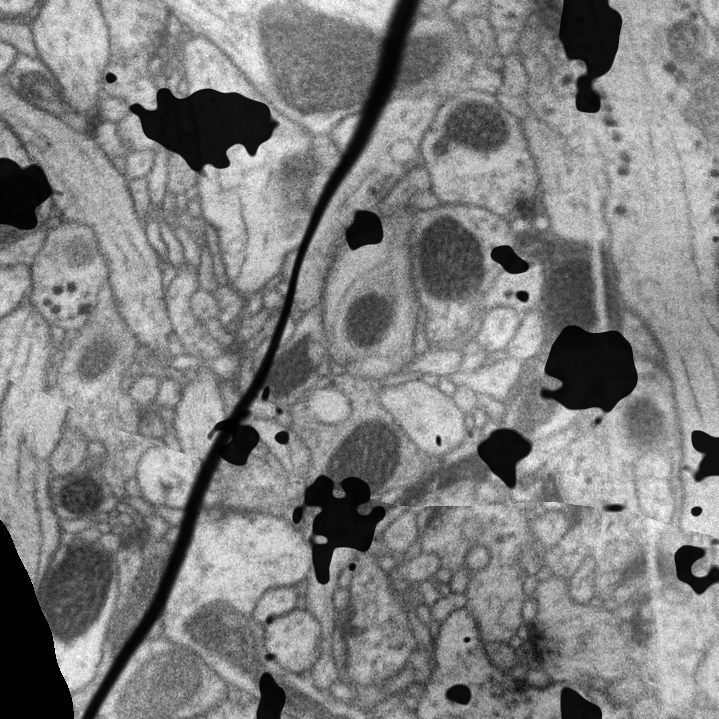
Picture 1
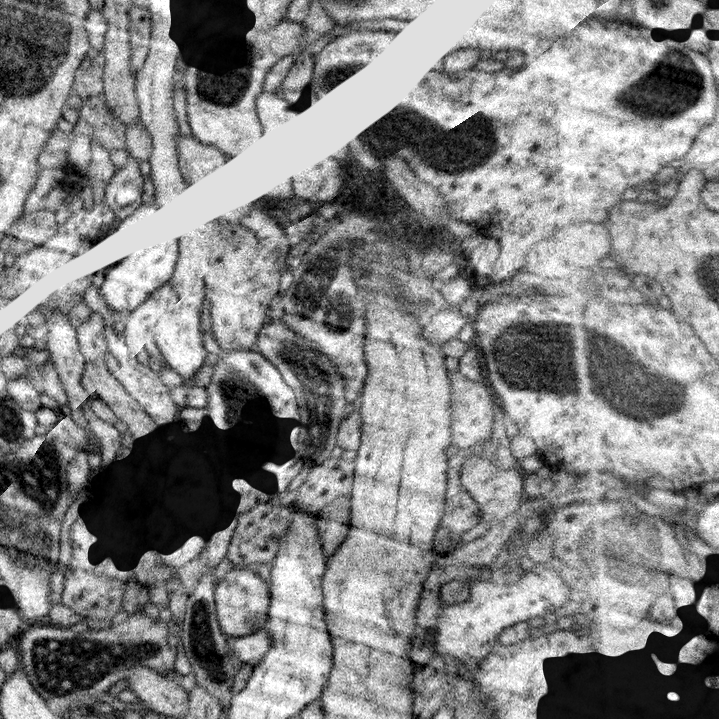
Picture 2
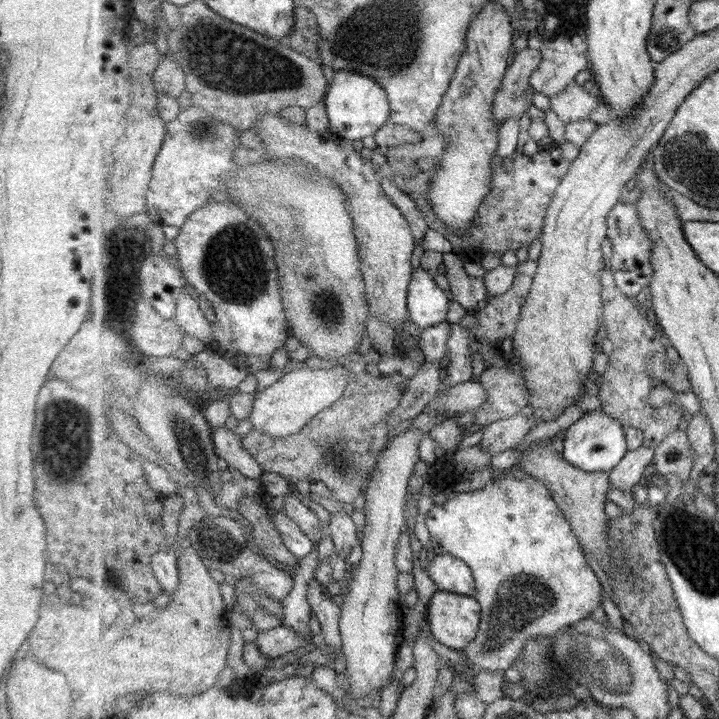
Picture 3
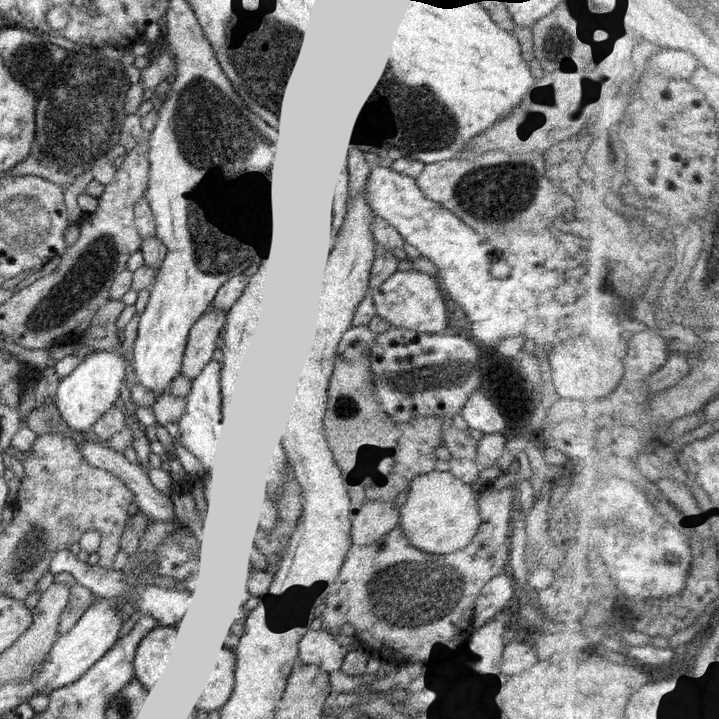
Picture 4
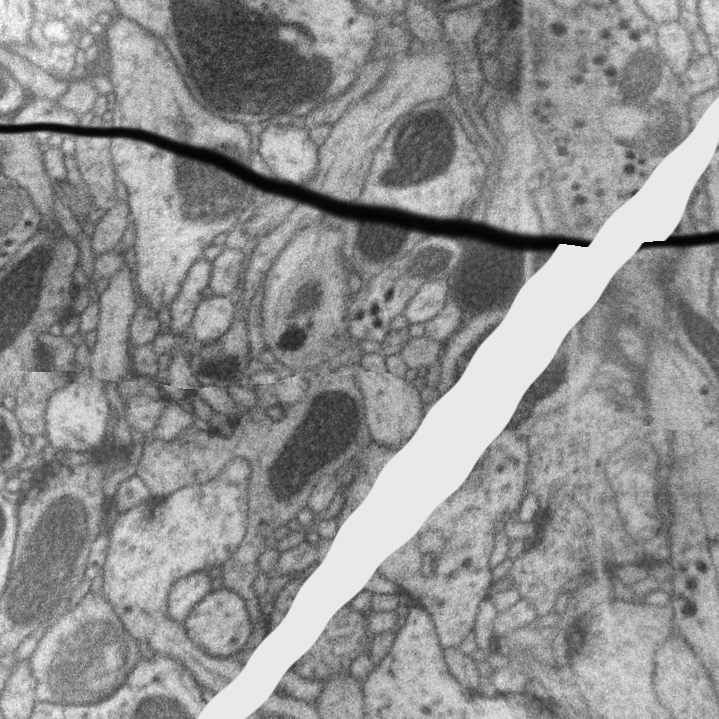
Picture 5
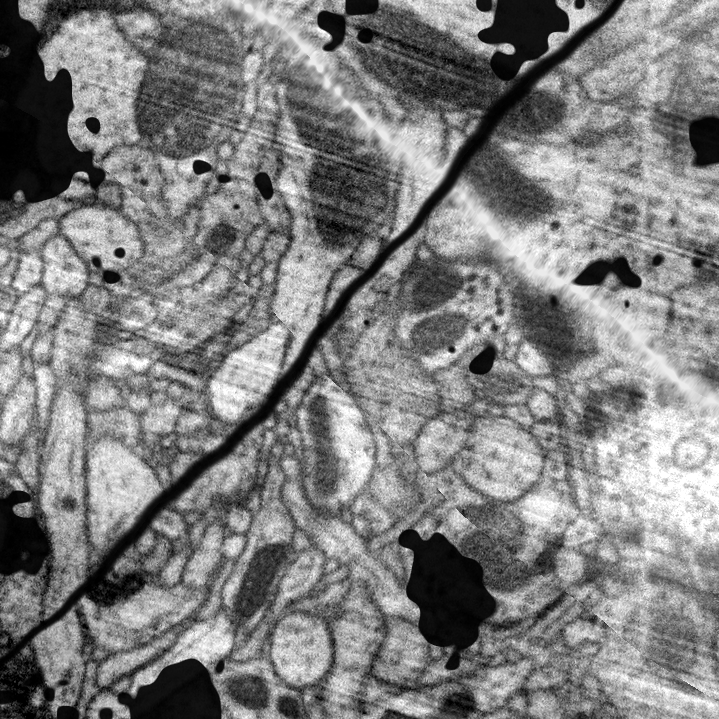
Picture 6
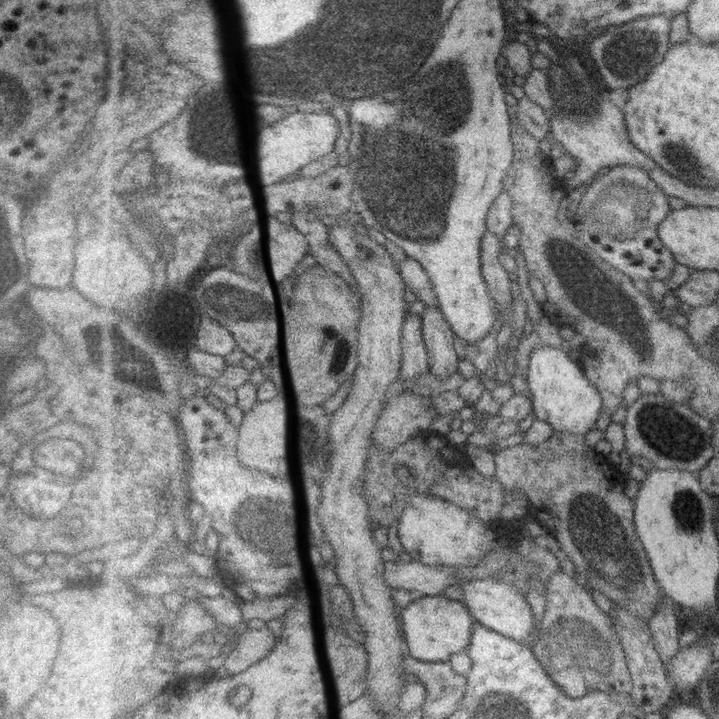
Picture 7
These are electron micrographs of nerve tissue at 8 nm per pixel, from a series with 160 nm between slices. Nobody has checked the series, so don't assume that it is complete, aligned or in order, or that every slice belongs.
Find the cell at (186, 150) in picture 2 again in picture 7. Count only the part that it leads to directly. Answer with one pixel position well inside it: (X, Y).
(438, 339)

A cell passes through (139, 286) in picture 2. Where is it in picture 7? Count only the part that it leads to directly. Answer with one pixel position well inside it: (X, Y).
(562, 396)

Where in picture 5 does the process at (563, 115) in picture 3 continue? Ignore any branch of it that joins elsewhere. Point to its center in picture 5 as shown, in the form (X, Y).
(81, 97)

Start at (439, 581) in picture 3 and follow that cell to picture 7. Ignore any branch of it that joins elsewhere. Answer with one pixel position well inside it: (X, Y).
(495, 604)

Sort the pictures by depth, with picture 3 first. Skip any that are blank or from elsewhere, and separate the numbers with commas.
3, 1, 5, 7, 4, 6, 2

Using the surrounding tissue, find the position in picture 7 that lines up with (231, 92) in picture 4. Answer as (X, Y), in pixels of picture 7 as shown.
(419, 60)

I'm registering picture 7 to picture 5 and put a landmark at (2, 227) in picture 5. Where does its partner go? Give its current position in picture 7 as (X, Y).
(616, 230)

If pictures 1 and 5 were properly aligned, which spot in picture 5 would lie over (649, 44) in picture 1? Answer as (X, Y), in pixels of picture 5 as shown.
(602, 64)

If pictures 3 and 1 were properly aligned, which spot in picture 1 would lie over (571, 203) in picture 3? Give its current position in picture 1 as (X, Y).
(134, 238)

